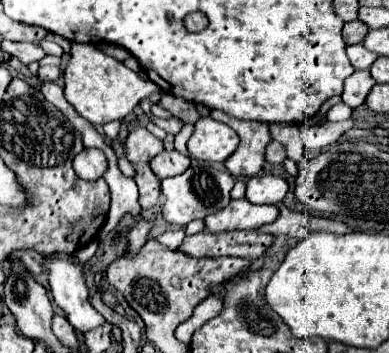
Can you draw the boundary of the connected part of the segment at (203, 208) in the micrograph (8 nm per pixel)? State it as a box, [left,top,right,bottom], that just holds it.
[162,167,234,225]

